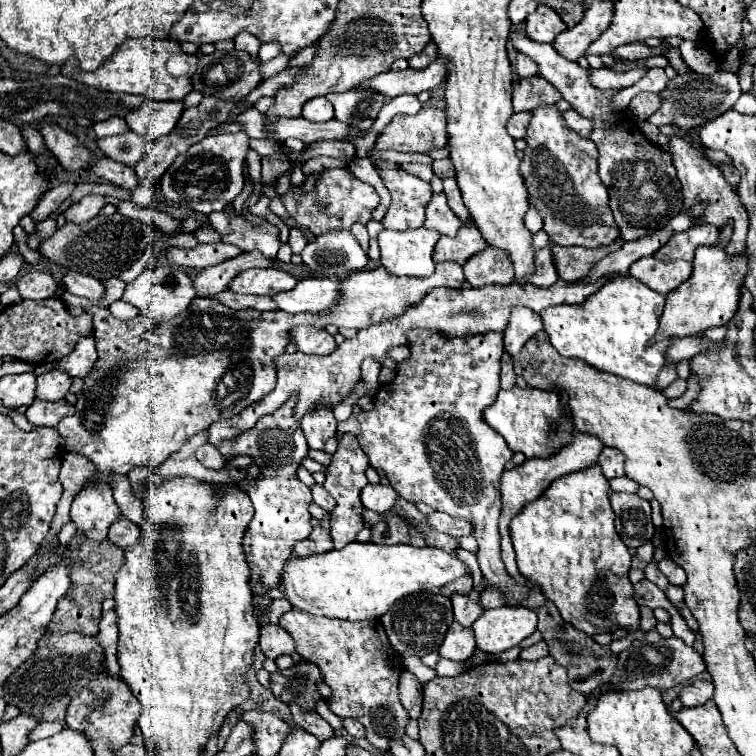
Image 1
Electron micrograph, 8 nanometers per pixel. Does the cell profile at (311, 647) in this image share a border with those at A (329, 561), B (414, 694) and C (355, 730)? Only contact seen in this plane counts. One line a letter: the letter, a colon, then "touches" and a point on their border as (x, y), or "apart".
A: touches (333, 617)
B: touches (399, 695)
C: touches (359, 721)

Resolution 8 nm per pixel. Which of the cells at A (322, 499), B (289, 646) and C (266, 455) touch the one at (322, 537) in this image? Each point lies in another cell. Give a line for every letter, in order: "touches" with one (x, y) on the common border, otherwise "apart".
A: apart
B: apart
C: touches (301, 539)

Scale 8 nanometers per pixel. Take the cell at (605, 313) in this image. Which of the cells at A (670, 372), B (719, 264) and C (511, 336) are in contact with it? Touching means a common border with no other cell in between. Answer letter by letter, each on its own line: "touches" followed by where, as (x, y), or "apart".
A: touches (658, 374)
B: touches (658, 326)
C: touches (541, 321)

